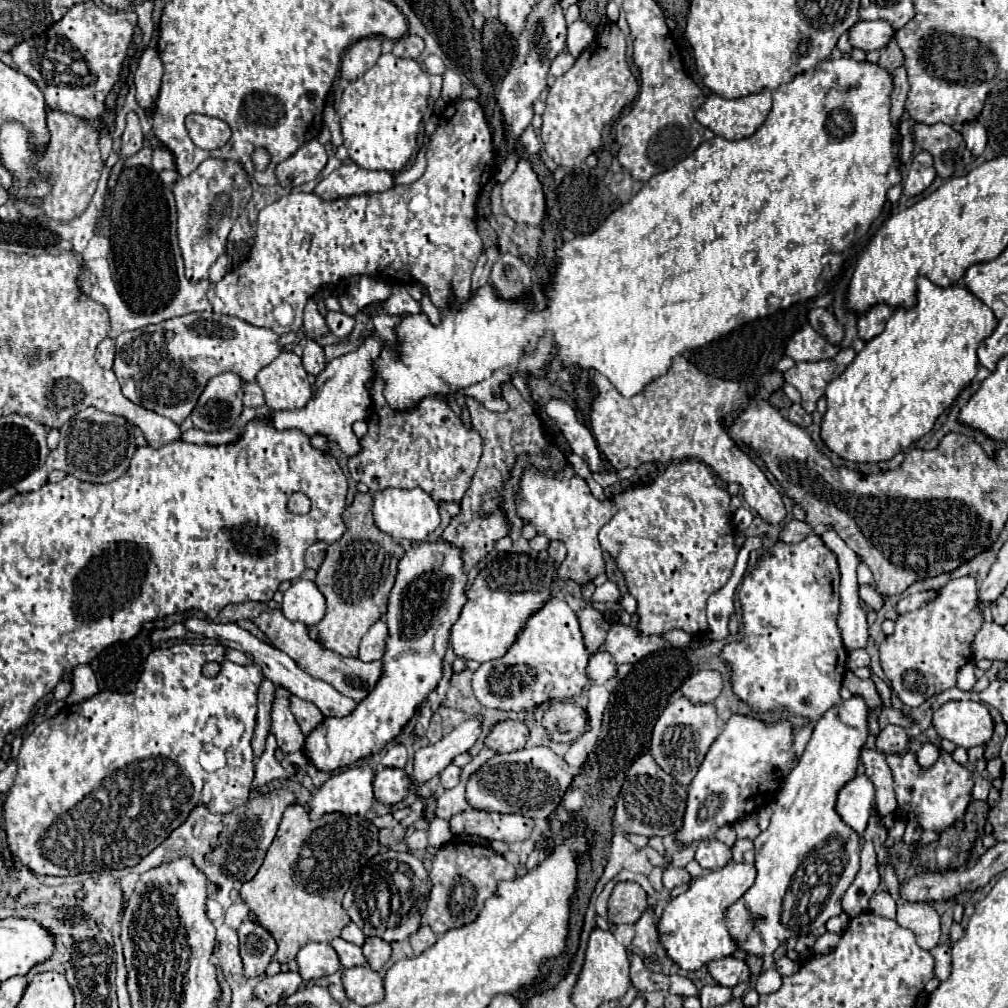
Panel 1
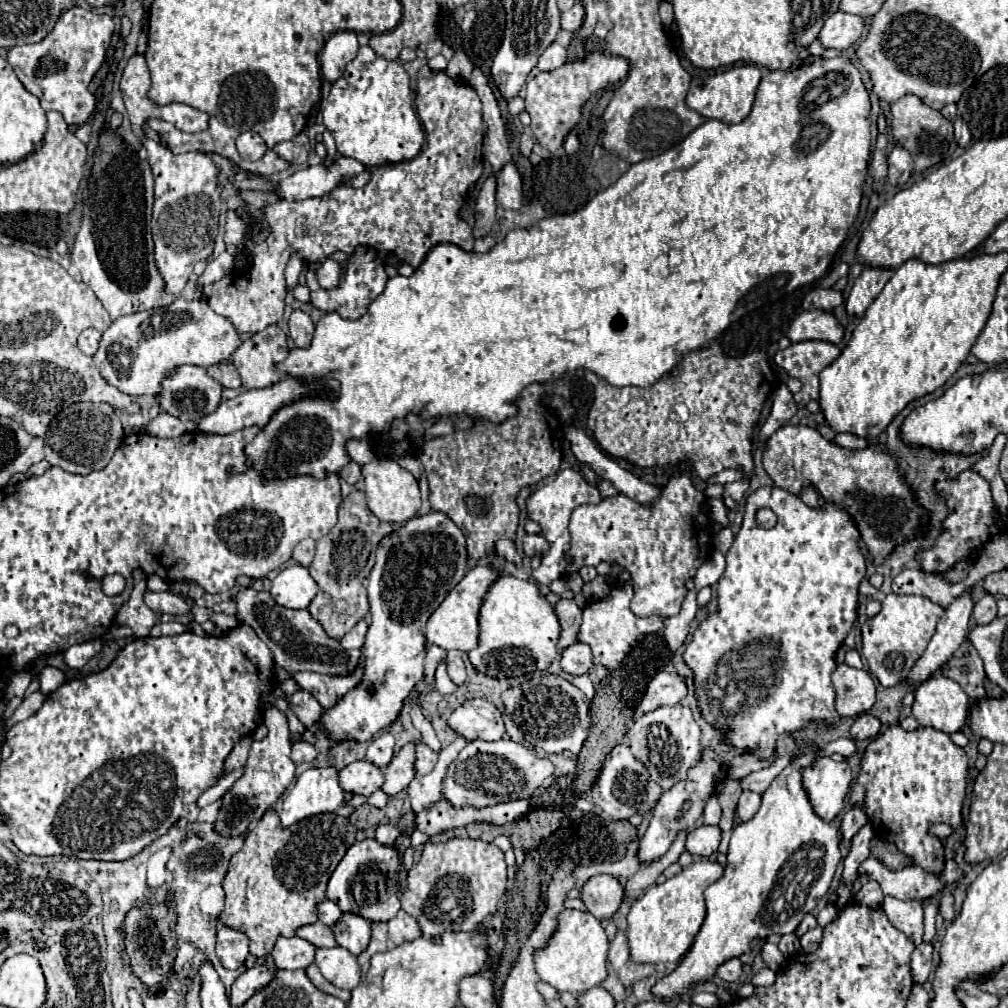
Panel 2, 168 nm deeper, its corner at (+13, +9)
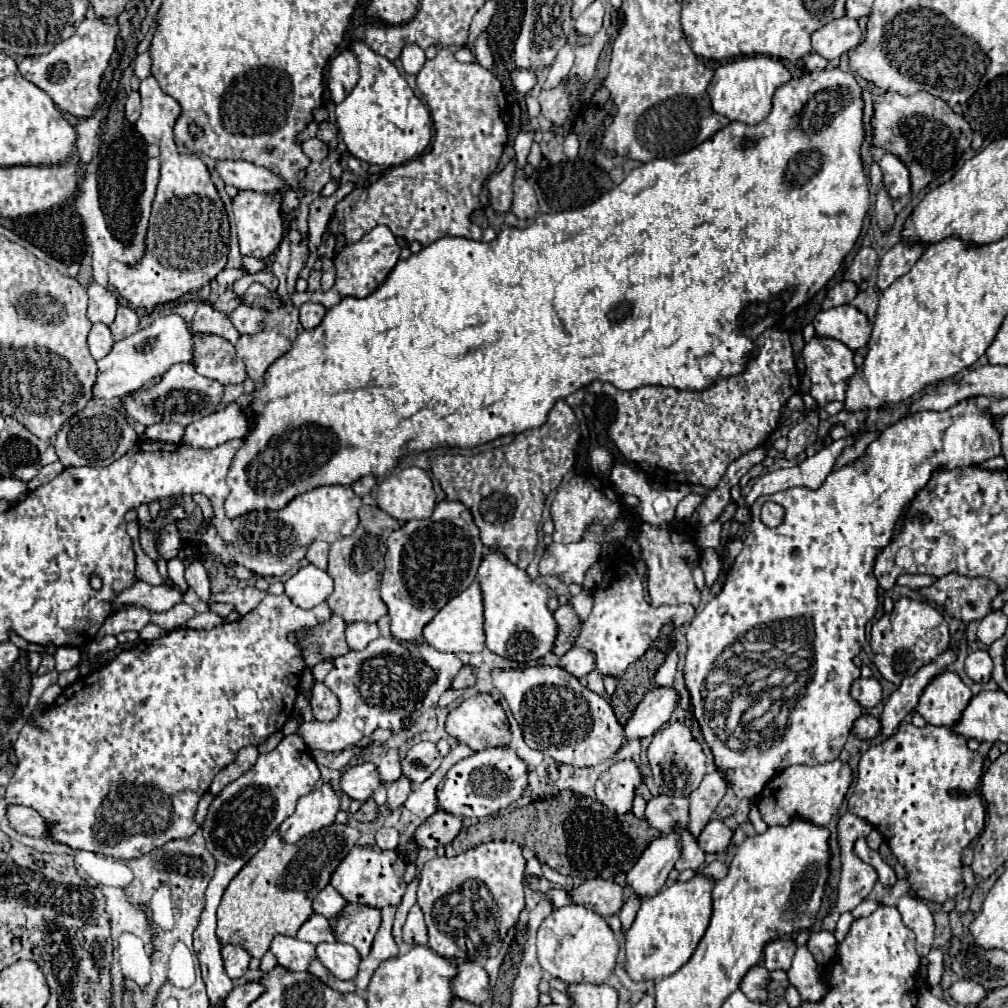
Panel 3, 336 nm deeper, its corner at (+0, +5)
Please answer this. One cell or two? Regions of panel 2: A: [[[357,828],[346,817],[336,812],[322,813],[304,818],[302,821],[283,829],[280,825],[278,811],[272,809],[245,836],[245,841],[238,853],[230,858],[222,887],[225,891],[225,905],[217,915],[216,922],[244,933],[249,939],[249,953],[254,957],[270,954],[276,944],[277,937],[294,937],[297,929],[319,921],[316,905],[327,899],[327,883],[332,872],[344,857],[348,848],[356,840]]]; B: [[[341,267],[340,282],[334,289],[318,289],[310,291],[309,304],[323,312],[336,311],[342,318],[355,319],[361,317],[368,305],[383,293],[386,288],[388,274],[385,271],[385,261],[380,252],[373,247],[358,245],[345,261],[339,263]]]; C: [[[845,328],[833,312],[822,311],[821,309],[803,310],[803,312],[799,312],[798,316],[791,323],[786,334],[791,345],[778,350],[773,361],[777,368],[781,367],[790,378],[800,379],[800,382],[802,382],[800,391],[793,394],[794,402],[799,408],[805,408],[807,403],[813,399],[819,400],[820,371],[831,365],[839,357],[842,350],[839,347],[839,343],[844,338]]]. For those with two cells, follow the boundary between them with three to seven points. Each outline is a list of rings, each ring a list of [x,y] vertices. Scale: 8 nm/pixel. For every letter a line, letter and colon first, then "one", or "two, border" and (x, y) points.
A: one
B: one
C: two, border (791, 343), (799, 340), (819, 339), (833, 342), (838, 346)

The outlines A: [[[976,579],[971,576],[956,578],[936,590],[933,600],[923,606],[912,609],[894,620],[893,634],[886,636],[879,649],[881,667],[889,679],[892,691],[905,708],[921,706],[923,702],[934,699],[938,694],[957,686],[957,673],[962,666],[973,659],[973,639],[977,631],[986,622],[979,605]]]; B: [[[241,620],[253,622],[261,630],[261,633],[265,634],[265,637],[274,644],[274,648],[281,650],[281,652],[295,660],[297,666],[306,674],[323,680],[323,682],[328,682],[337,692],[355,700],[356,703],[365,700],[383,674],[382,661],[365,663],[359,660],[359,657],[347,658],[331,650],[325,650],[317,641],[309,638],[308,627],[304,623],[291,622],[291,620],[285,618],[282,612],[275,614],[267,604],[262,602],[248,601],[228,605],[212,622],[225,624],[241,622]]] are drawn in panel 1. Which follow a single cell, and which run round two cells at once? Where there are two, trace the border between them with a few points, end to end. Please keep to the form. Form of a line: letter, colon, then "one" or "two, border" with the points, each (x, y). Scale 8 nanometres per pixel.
A: one
B: one

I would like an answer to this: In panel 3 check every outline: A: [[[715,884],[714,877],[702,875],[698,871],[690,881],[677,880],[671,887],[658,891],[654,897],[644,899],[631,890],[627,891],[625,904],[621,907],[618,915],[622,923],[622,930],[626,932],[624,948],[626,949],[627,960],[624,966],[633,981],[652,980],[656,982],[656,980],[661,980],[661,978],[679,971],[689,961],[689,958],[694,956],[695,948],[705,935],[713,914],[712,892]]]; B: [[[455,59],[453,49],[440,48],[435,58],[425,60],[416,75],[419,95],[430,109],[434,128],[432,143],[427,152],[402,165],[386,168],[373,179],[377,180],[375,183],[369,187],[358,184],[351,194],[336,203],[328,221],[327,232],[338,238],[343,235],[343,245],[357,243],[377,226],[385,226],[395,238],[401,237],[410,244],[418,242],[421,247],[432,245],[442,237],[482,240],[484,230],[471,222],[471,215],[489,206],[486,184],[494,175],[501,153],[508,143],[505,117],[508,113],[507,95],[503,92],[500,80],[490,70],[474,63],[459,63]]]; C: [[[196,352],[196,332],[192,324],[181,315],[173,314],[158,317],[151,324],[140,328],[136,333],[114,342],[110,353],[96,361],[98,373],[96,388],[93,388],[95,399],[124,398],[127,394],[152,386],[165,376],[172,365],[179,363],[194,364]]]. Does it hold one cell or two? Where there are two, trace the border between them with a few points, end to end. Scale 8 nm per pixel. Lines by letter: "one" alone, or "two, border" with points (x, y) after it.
A: two, border (644, 900), (638, 906), (636, 915), (626, 932)
B: one
C: one

